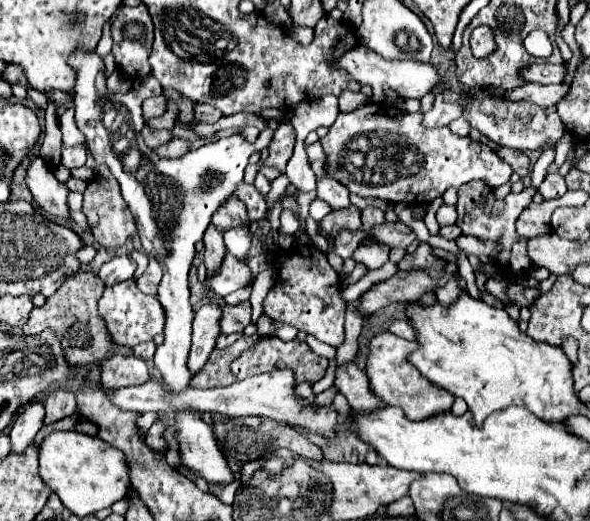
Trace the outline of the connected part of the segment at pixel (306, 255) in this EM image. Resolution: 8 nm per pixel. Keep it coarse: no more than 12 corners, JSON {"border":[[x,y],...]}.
{"border":[[293,246],[265,314],[343,342],[345,300],[327,254]]}

